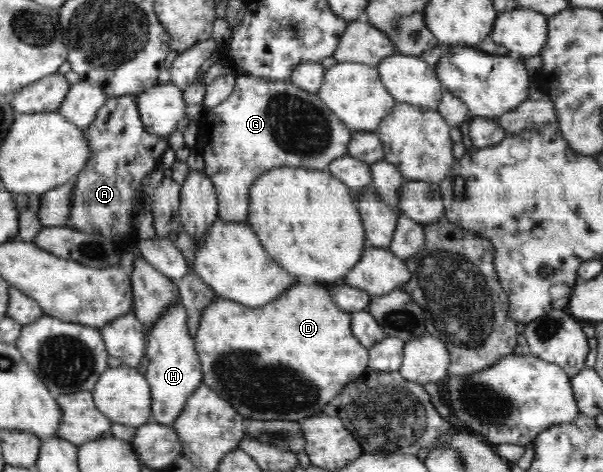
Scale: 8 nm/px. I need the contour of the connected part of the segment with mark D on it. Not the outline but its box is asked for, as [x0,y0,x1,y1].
[195,284,369,422]

